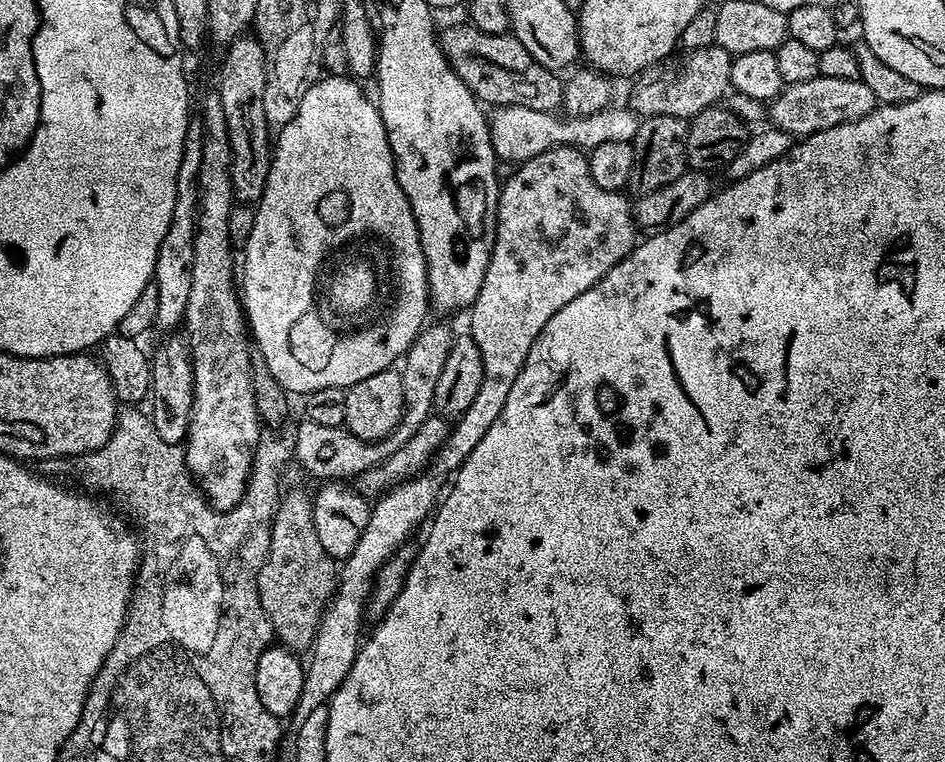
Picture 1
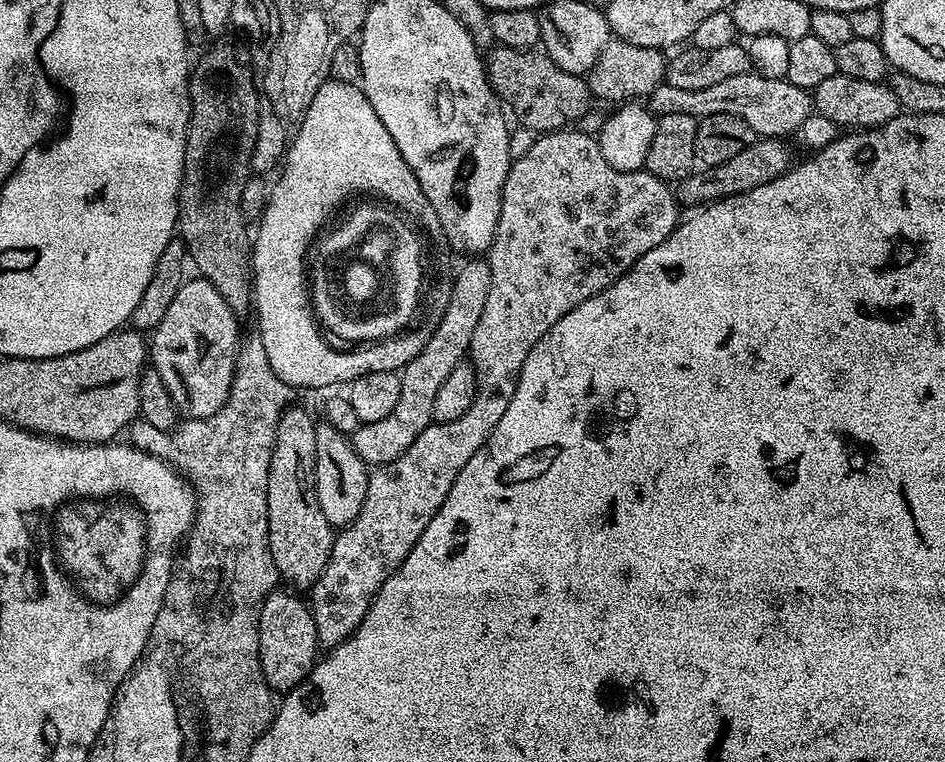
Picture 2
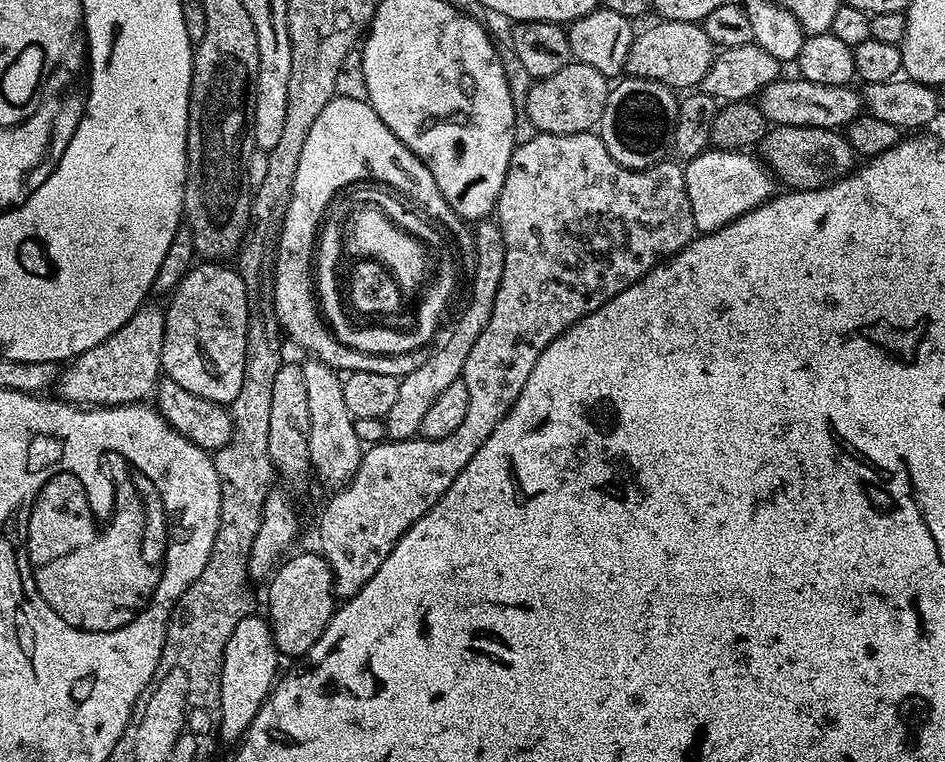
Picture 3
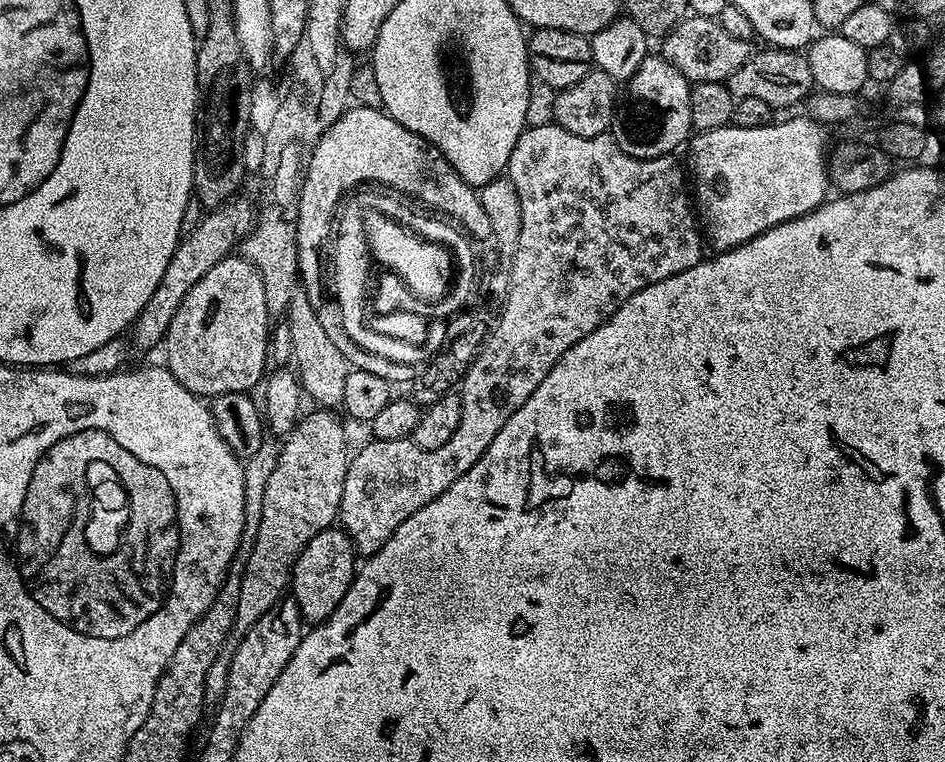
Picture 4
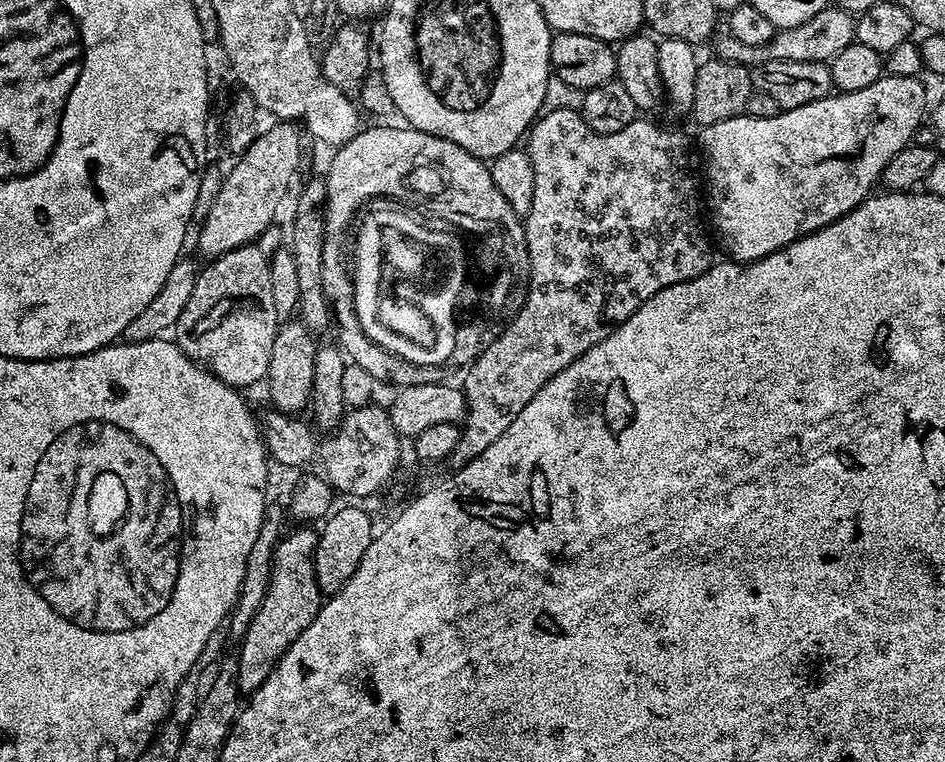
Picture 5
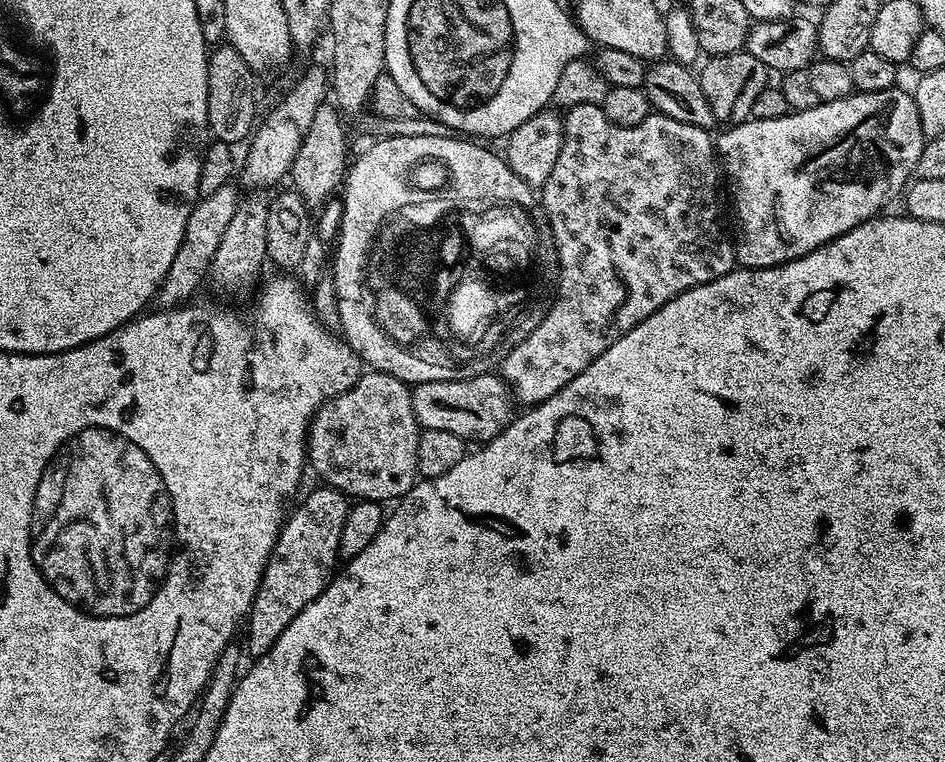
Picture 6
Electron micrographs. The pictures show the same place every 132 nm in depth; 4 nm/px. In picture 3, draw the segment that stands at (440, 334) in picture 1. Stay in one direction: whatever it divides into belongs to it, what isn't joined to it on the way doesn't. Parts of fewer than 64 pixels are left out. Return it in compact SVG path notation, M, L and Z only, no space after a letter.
M485 218L475 221L472 232L472 248L476 251L476 269L472 272L472 301L468 309L460 316L460 321L452 328L448 341L423 366L418 366L414 374L399 377L398 399L390 406L386 417L386 436L388 440L411 440L422 426L422 418L434 401L441 396L442 390L450 386L450 382L461 379L466 366L466 354L470 354L470 346L478 342L478 334L486 330L486 322L490 322L490 314L494 310L494 298L498 294L498 282L502 282L502 266L504 265L504 243L502 230L495 219Z

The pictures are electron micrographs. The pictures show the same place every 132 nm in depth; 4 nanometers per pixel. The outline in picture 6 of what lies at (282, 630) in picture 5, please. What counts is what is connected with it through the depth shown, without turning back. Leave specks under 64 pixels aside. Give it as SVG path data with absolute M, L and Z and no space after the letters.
M317 486L305 496L308 497L297 508L295 505L291 509L290 515L280 528L278 538L274 542L274 550L264 567L252 609L249 610L246 617L248 648L256 658L264 656L270 650L270 646L274 646L274 642L278 642L282 630L286 630L286 626L290 626L290 622L294 622L294 618L298 618L301 610L310 602L314 602L314 598L318 598L318 594L322 594L322 590L326 590L326 586L338 572L336 560L341 559L342 522L346 522L346 514L350 507L349 497L329 486Z

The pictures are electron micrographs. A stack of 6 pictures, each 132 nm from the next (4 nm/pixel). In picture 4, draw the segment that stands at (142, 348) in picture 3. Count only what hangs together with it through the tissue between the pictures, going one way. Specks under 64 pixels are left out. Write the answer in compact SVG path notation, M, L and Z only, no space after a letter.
M233 198L227 204L221 204L220 207L211 209L194 226L192 232L187 233L177 244L174 254L170 258L170 266L166 266L166 274L162 274L162 282L158 290L146 302L146 306L140 312L136 323L132 325L131 335L136 335L136 340L142 347L148 348L151 344L161 343L162 338L167 337L168 327L178 314L178 306L182 306L182 298L210 270L210 266L218 266L227 256L233 255L237 251L238 245L247 236L254 223L254 204L248 200Z

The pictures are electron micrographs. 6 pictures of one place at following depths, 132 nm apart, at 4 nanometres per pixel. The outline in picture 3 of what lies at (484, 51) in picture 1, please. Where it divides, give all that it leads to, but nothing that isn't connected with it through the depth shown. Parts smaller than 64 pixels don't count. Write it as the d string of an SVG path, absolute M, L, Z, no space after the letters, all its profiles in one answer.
M579 62L566 65L556 74L537 79L526 98L526 110L530 122L534 122L537 133L578 134L593 131L606 110L606 98L610 87L609 77L604 76L594 66Z

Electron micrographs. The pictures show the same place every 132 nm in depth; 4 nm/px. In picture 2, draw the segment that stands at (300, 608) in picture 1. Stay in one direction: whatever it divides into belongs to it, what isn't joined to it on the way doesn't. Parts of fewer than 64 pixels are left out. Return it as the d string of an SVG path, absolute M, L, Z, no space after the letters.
M289 406L282 414L276 431L276 445L270 458L270 474L266 503L269 507L269 548L273 555L274 566L281 581L296 590L308 590L315 584L326 562L330 558L330 550L334 539L334 529L326 522L326 514L322 514L322 506L318 506L318 490L316 489L316 425L317 421L304 408Z

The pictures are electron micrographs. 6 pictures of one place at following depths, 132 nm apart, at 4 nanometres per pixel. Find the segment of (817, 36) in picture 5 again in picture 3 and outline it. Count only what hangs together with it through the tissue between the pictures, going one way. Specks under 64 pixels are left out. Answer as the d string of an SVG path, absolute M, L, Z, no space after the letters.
M660 20L659 23L646 29L644 32L640 33L640 31L633 37L632 44L630 48L630 54L627 55L627 62L625 64L625 71L629 77L640 77L646 78L650 81L660 81L668 87L675 88L681 90L680 88L684 88L683 90L693 89L695 86L699 86L702 82L702 78L706 78L706 70L710 70L710 66L712 65L712 59L717 54L717 49L714 47L712 40L706 34L706 30L699 23L688 23L688 22L678 22L677 20Z

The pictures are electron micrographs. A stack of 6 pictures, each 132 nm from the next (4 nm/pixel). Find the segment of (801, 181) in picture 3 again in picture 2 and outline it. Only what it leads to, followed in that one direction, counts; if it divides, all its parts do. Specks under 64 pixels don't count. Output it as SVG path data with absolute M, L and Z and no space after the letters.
M757 138L753 144L746 146L746 150L734 154L734 158L730 158L730 162L722 162L721 164L711 165L710 170L696 170L691 176L679 181L678 184L678 200L681 205L696 204L692 206L703 206L713 203L717 200L724 200L728 196L741 196L743 192L754 190L758 186L762 186L766 182L770 182L774 178L778 178L784 172L788 171L794 163L792 152L788 149L789 141L787 139L763 139Z

